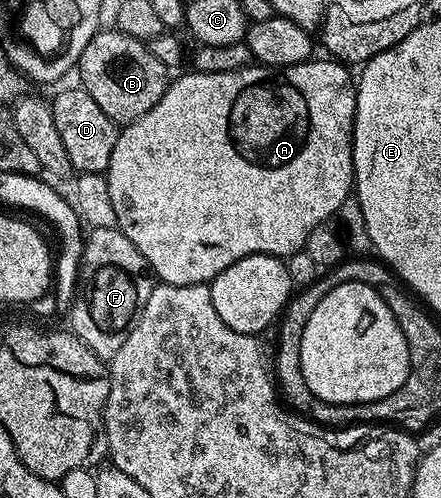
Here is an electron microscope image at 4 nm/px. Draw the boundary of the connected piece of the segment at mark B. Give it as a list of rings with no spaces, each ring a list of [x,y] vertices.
[[[118,31],[110,32],[95,33],[93,39],[89,39],[85,51],[81,51],[77,66],[78,84],[86,93],[93,95],[97,107],[101,107],[101,111],[105,111],[105,115],[109,115],[109,119],[115,122],[116,126],[122,127],[141,119],[141,115],[145,115],[145,111],[149,111],[161,99],[161,95],[165,95],[169,84],[169,70],[163,66],[161,59],[153,56],[153,51],[149,51],[144,42]]]

